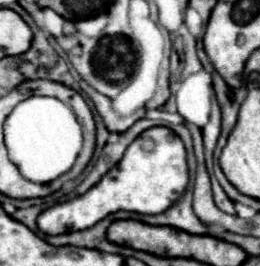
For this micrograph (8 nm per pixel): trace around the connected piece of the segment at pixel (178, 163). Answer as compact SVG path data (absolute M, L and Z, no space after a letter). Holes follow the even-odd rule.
M164 126L148 128L126 148L120 164L108 170L102 176L102 180L96 186L92 186L86 194L44 210L38 216L38 228L44 234L56 236L56 234L92 228L96 222L100 222L102 218L118 210L140 212L140 214L160 214L168 210L184 194L186 186L188 186L188 164L186 164L186 150L182 140L170 128L164 128ZM142 138L152 138L158 150L144 152L140 148Z

